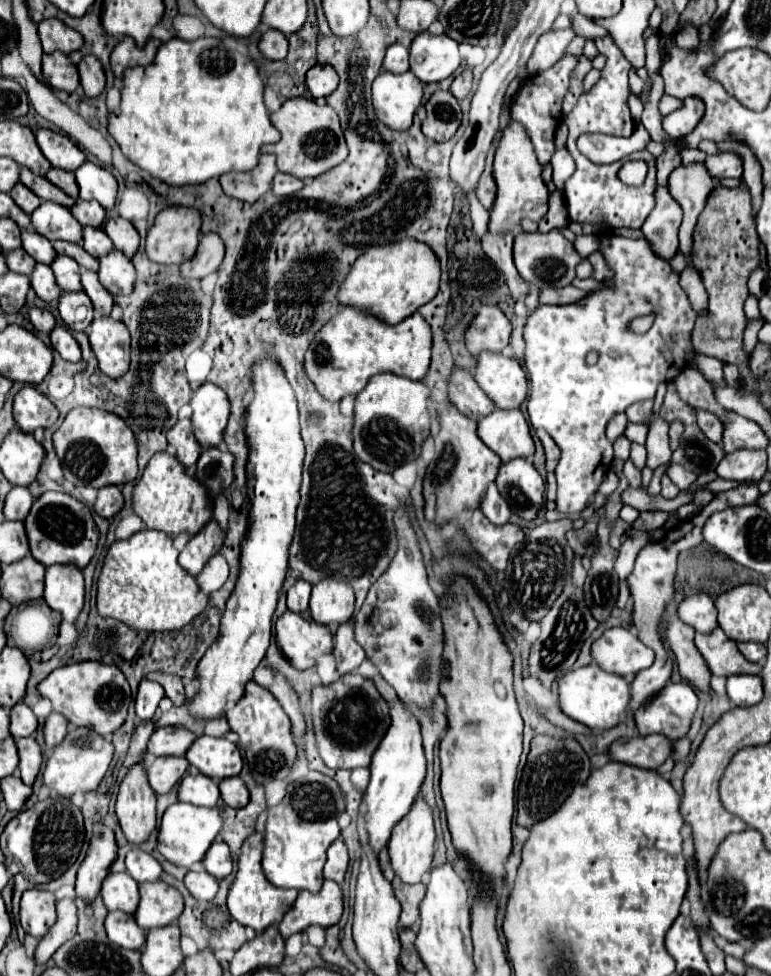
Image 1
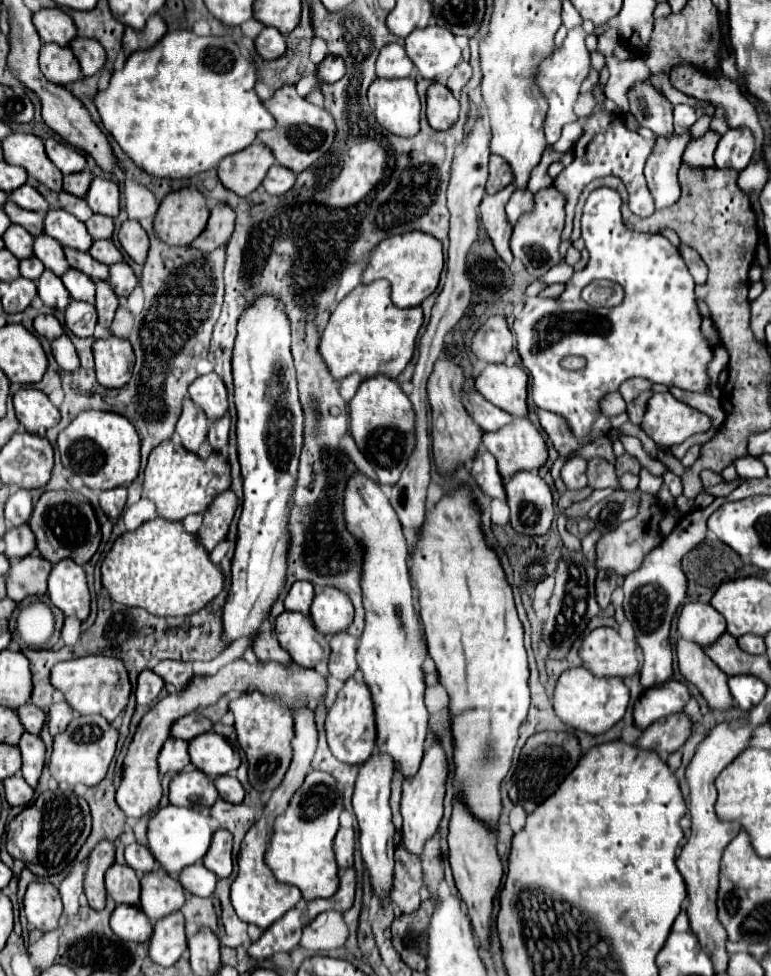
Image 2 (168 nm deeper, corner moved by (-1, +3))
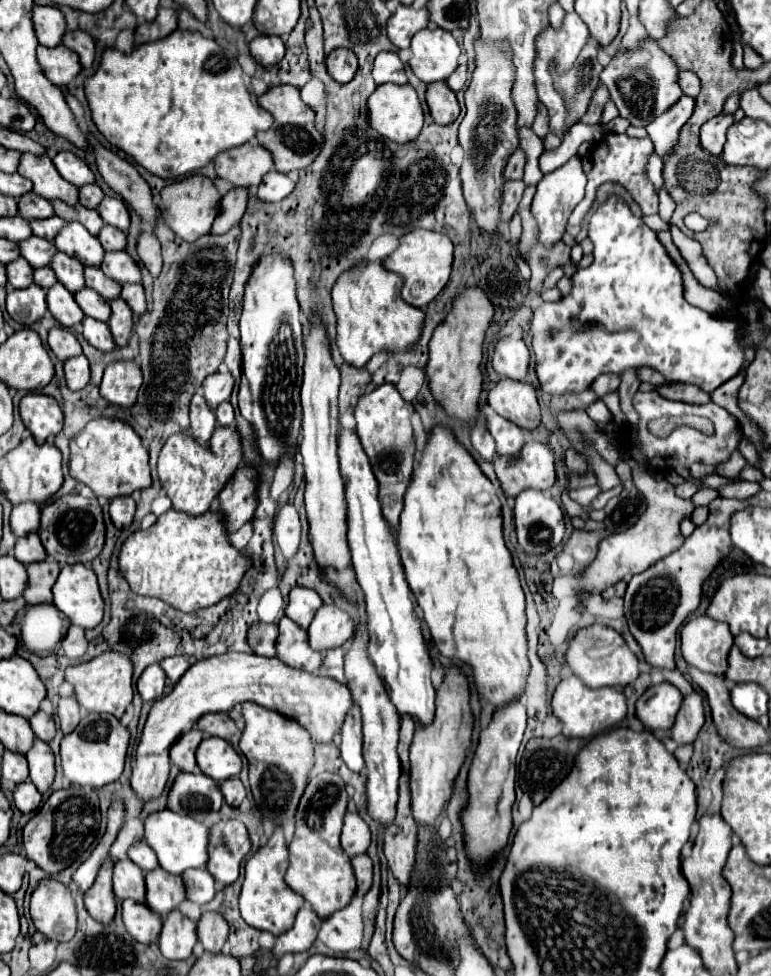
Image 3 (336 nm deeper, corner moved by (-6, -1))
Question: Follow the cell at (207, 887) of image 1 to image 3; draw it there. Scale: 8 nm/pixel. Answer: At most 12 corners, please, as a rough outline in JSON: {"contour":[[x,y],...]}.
{"contour":[[188,869],[188,899],[204,905],[216,893],[214,877],[204,869]]}

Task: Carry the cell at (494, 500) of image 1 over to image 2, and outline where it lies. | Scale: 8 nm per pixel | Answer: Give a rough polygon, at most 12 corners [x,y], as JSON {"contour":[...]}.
{"contour":[[481,451],[471,475],[489,499],[505,501],[491,453]]}

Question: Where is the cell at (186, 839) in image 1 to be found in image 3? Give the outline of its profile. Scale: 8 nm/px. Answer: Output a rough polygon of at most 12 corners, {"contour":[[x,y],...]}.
{"contour":[[170,809],[146,817],[160,867],[182,875],[208,861],[206,821]]}

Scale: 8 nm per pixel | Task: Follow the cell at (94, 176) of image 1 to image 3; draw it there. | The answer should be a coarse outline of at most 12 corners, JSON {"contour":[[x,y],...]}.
{"contour":[[104,197],[98,213],[104,223],[128,231],[130,215],[120,197]]}

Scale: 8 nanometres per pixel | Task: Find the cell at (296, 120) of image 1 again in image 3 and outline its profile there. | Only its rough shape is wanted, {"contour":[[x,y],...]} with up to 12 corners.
{"contour":[[292,85],[258,103],[274,117],[256,133],[280,173],[308,167],[324,137]]}

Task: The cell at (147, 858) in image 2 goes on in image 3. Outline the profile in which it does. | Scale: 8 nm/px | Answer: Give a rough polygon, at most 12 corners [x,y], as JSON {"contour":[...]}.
{"contour":[[136,841],[128,849],[128,857],[142,869],[158,867],[156,853],[146,841]]}

